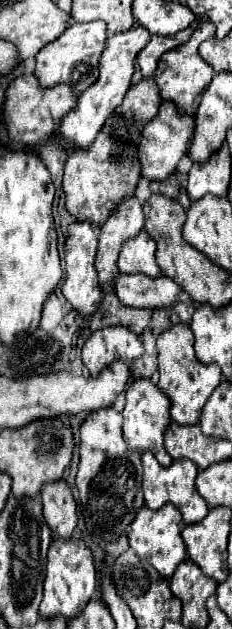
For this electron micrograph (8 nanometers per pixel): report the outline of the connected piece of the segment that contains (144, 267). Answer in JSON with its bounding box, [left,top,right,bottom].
[117,230,161,278]

